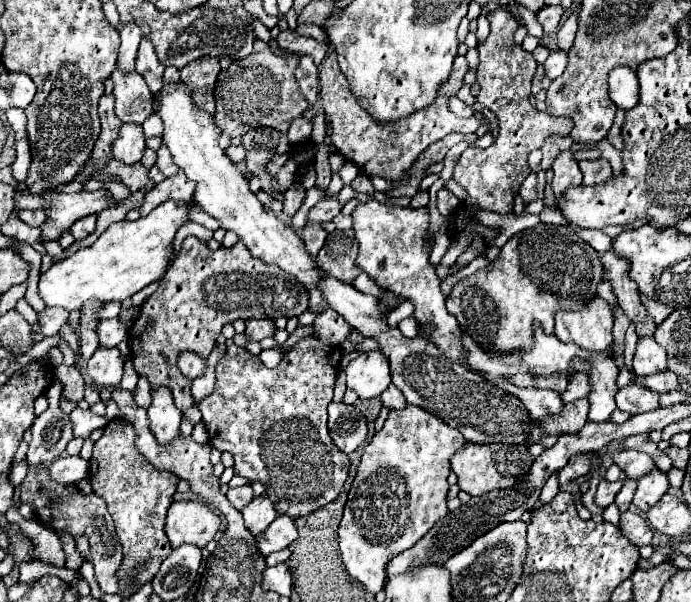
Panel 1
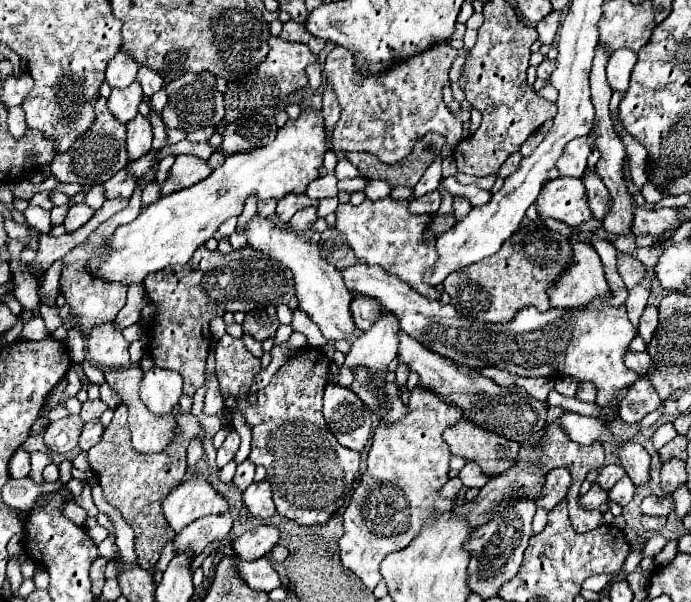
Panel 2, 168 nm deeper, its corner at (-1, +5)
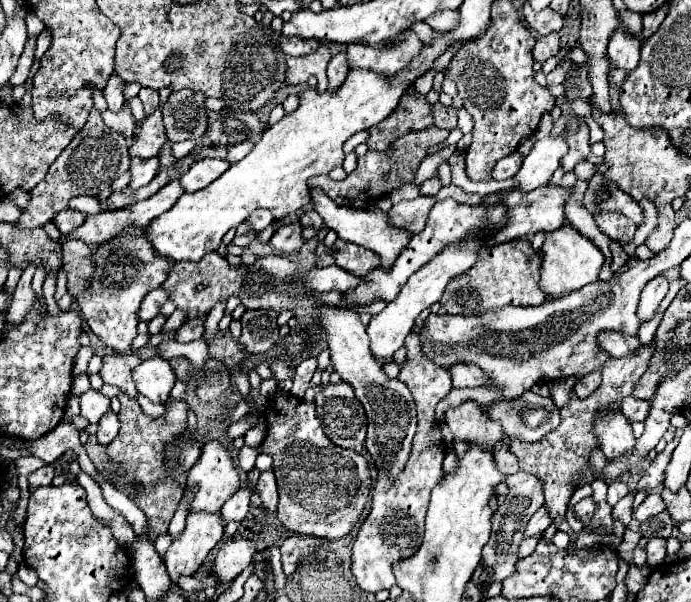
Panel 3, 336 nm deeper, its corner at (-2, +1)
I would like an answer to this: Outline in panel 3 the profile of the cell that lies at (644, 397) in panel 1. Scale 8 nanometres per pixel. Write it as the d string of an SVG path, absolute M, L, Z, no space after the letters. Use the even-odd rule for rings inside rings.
M628 396L628 400L622 402L622 414L626 416L626 420L630 424L634 422L644 422L648 418L648 412L650 412L650 402L646 400L636 400L634 396Z

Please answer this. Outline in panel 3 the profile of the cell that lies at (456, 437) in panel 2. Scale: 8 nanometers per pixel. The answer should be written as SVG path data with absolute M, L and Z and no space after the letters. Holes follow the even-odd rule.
M472 400L446 410L446 424L452 430L454 440L480 444L482 448L488 448L488 452L494 452L494 446L504 438L500 424L488 420L480 404Z

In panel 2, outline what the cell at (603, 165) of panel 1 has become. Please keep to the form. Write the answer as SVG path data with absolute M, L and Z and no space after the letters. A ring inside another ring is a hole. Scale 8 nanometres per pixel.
M595 170L589 172L587 176L583 176L583 184L587 188L587 202L589 202L593 218L599 220L599 222L603 222L605 216L609 214L609 210L611 210L609 190L605 188L603 180L597 176Z

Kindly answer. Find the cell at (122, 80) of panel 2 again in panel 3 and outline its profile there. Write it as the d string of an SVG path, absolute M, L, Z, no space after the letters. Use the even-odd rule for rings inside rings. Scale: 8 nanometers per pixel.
M112 74L110 80L108 80L108 84L106 84L106 88L104 88L104 96L106 96L108 108L110 108L112 112L120 110L122 104L126 102L126 100L124 100L124 86L126 86L126 82L120 80L120 76Z

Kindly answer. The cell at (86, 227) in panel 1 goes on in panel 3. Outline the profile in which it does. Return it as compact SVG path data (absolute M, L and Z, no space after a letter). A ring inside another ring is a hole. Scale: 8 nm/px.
M64 210L64 212L60 212L60 214L54 218L54 224L58 226L60 234L62 234L62 236L66 236L68 232L74 232L74 228L78 228L80 224L84 224L86 216L88 216L88 214L84 214L84 212Z

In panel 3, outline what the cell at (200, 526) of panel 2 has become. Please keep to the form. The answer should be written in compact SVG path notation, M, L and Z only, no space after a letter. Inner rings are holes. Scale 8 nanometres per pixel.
M246 484L244 488L240 488L220 510L220 516L222 516L222 522L228 524L228 522L242 522L244 516L248 514L248 508L250 508L250 496L252 496L252 490L250 486Z

